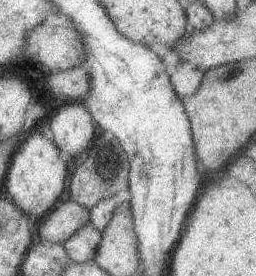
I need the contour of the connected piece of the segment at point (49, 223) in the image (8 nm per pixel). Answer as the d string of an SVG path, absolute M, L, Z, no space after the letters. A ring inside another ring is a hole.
M74 201L60 202L42 218L38 234L42 241L63 245L70 240L80 228L89 223L90 212L88 208L80 206Z

